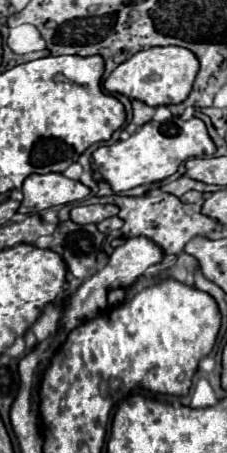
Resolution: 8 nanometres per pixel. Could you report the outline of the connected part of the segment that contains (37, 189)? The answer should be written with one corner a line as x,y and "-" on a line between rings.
47,173
47,175
29,175
23,183
23,201
19,213
39,213
43,209
61,207
67,203
83,201
89,195
89,187
81,181
67,179
61,173

